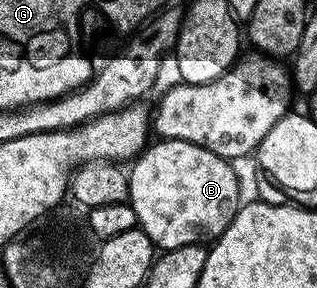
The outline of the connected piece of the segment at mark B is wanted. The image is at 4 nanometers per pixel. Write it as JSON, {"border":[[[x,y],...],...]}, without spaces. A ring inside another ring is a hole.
{"border":[[[162,138],[154,142],[134,157],[127,177],[129,203],[137,210],[138,228],[149,234],[159,250],[218,240],[241,207],[234,167],[193,142]]]}

